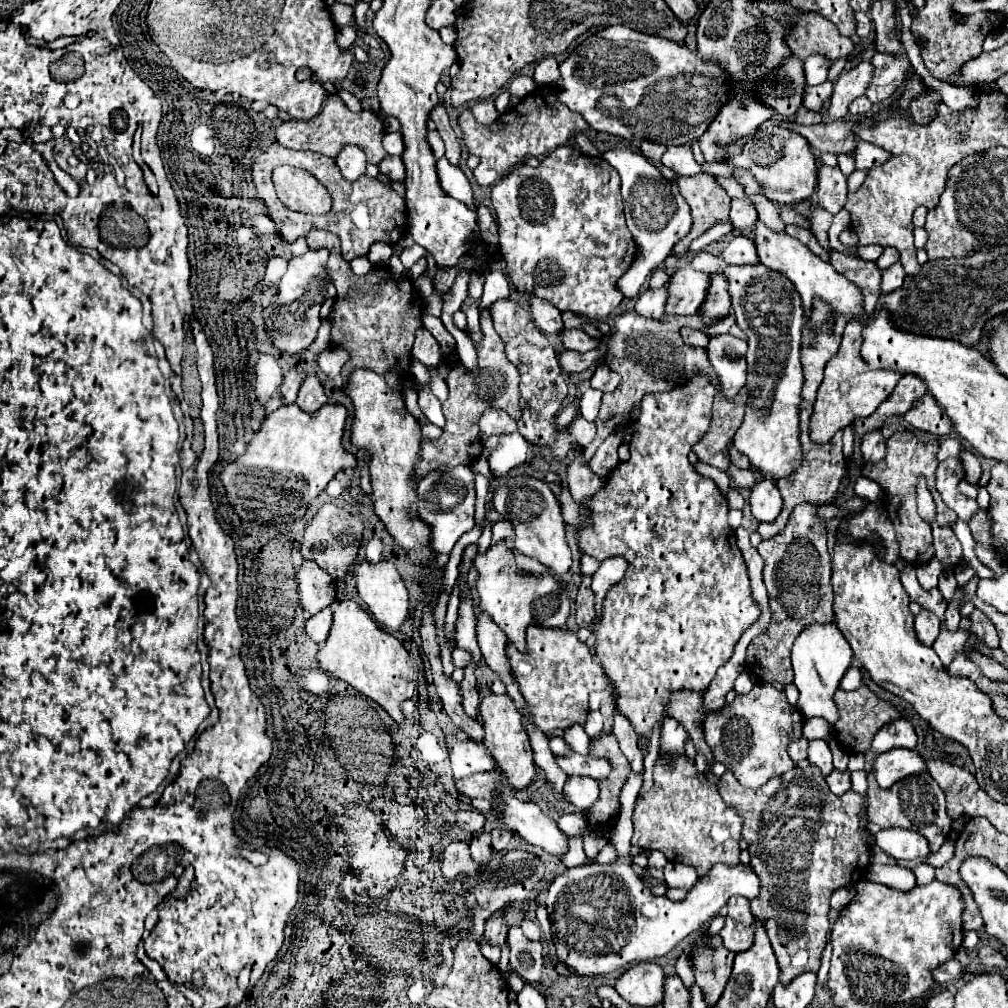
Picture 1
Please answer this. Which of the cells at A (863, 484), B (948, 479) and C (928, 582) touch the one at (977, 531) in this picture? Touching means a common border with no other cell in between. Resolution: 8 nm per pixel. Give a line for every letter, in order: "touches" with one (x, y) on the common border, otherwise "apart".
A: apart
B: touches (972, 515)
C: apart

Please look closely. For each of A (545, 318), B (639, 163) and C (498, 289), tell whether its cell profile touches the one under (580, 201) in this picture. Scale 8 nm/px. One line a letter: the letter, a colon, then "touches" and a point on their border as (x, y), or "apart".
A: touches (546, 300)
B: touches (626, 224)
C: touches (505, 272)

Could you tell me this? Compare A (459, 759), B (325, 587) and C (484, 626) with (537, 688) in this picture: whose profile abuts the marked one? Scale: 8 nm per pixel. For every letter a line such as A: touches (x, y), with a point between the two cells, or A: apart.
A: apart
B: apart
C: touches (514, 678)

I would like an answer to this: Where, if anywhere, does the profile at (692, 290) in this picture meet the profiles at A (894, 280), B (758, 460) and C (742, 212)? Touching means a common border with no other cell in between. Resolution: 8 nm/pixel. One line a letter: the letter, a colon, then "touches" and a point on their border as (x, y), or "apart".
A: apart
B: touches (697, 269)
C: apart

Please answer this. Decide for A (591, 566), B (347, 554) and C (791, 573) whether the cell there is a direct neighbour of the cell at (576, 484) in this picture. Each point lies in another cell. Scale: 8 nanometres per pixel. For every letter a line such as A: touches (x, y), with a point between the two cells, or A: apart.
A: apart
B: apart
C: apart

